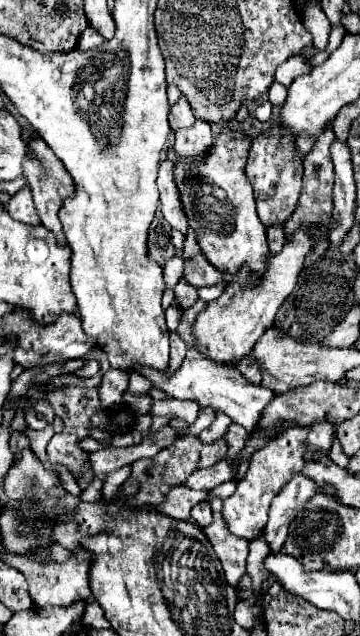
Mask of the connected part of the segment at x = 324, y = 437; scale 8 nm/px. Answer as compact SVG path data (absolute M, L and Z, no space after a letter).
M317 422L311 426L311 436L307 436L307 444L309 446L317 446L321 450L329 450L331 448L331 438L333 438L335 426L329 422Z

